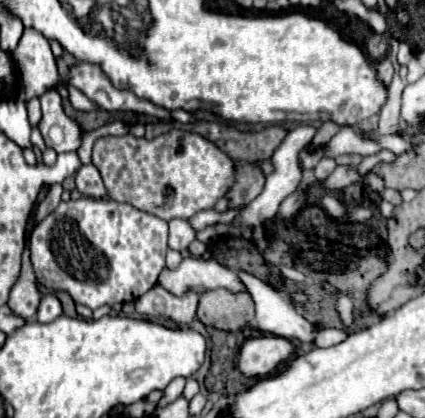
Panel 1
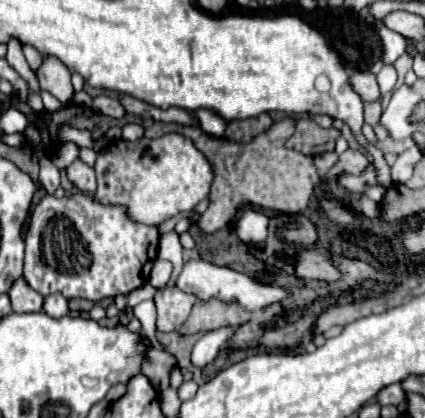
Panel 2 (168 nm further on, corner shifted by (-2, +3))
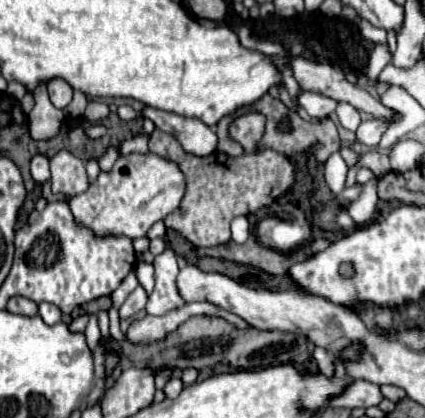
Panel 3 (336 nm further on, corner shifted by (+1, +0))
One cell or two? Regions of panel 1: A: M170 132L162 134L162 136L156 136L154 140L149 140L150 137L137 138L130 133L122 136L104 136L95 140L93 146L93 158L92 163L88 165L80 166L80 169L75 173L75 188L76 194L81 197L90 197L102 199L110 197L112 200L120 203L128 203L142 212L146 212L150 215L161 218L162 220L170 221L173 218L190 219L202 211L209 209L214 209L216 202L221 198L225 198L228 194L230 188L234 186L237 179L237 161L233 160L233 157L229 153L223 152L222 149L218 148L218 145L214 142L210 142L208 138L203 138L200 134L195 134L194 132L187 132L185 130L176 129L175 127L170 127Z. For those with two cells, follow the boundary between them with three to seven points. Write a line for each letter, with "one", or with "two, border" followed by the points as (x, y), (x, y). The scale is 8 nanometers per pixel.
A: two, border (93, 162), (93, 165), (99, 171), (108, 196)

